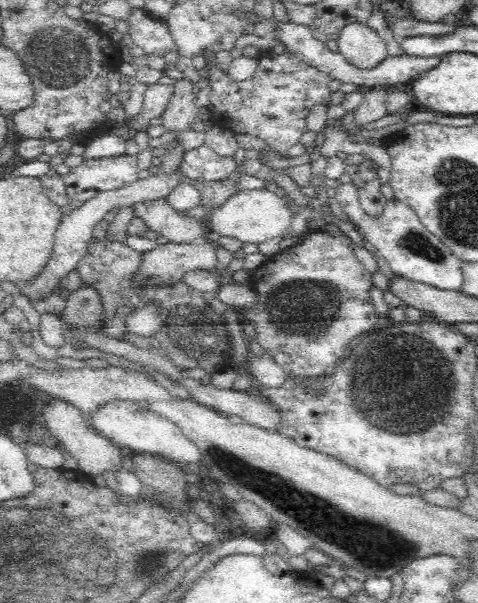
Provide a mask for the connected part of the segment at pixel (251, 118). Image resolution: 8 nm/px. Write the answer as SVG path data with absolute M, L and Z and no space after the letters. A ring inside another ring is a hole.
M201 49L197 54L202 55L206 61L205 69L209 73L207 83L211 88L209 103L215 115L215 124L219 123L219 126L232 129L237 134L247 134L263 140L271 151L278 152L283 158L289 158L290 148L299 144L304 133L309 130L306 126L309 110L319 104L327 108L332 105L332 91L328 86L332 77L301 61L290 51L285 50L280 54L273 54L273 57L263 57L250 80L241 81L233 80L227 71L217 67L215 51Z

